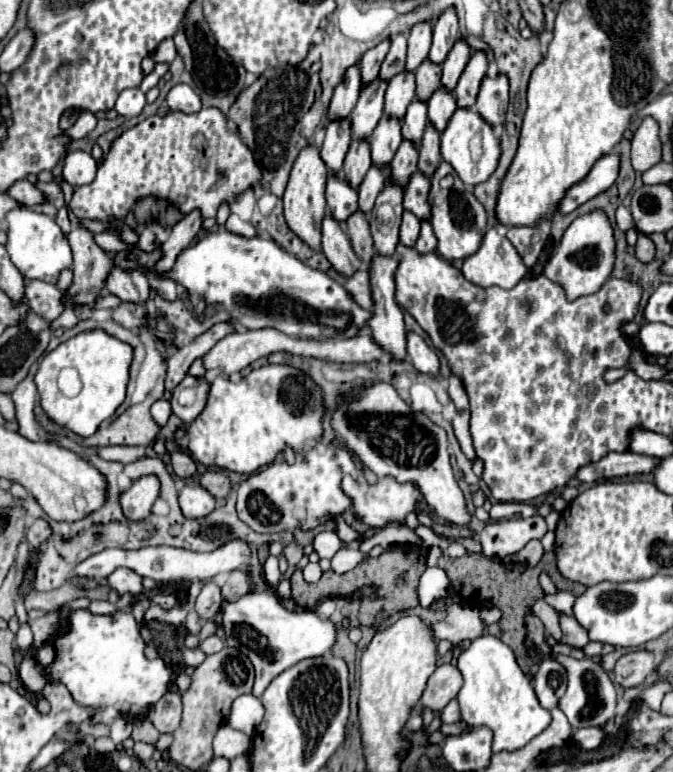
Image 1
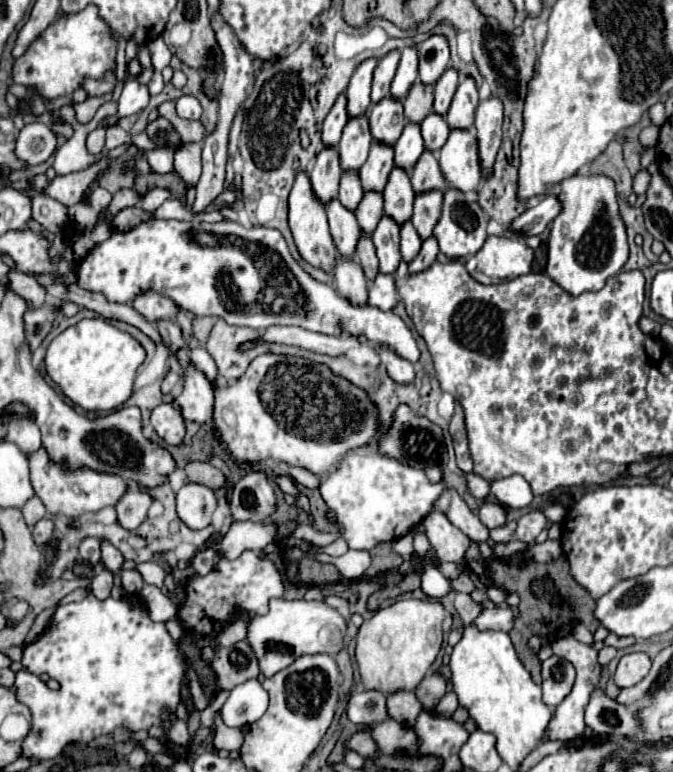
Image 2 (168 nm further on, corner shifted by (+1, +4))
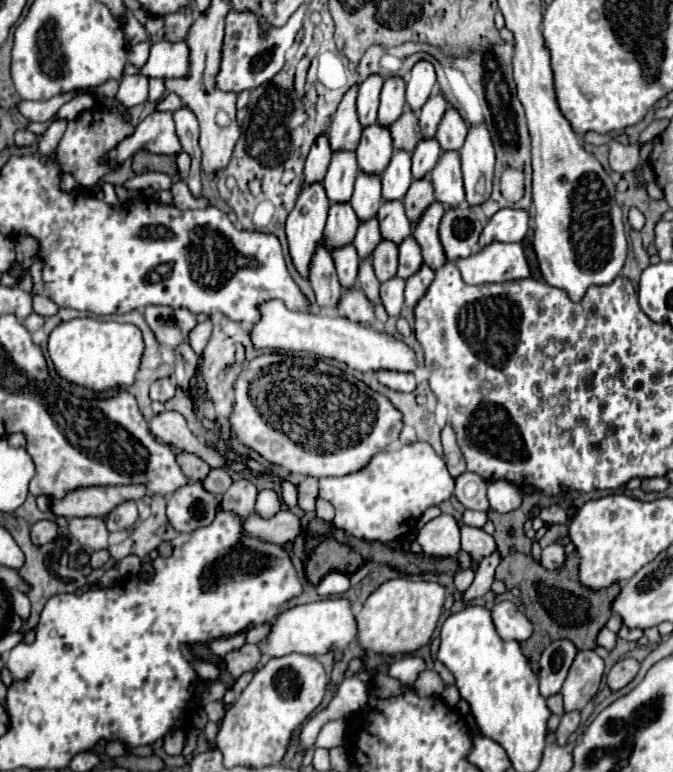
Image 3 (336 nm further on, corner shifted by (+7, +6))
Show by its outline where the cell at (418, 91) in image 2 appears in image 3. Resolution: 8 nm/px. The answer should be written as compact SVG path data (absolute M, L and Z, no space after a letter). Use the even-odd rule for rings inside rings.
M405 108L401 118L395 124L391 124L389 132L393 138L393 148L395 150L405 148L405 152L411 154L413 148L417 146L417 140L419 140L419 120L409 108Z

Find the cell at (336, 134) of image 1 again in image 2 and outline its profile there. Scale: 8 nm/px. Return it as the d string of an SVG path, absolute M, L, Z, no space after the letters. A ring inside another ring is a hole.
M327 146L327 150L321 150L317 154L317 162L309 178L313 184L313 192L321 202L329 202L331 198L337 196L341 164L339 164L339 152L333 146Z

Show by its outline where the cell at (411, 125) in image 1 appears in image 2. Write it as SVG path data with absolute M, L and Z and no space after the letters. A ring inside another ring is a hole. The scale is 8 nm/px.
M407 122L399 140L395 142L395 166L411 170L419 160L419 154L423 154L423 150L425 146L421 136L421 126L417 122Z

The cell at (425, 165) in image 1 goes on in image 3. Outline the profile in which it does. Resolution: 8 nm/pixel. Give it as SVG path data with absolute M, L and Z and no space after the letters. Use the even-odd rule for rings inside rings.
M423 178L423 180L415 180L407 192L407 196L403 198L403 206L405 206L405 214L409 218L411 224L417 224L417 216L421 216L421 212L425 212L425 208L429 208L429 204L433 204L435 200L435 192L433 192L433 184Z

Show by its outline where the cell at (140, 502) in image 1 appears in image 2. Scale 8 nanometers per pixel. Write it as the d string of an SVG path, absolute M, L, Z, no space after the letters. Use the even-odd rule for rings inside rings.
M143 488L127 490L121 496L121 500L117 502L119 524L127 530L135 530L147 518L147 510L149 510L151 502L153 502L153 498L149 496L147 490L143 490Z

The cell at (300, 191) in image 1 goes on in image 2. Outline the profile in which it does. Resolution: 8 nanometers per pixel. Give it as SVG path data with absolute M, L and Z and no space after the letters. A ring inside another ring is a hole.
M303 170L297 172L295 184L289 194L289 226L291 226L297 250L303 256L303 260L307 260L309 264L313 264L317 268L333 272L337 250L335 250L333 238L329 234L325 206L323 206L323 202L319 202L319 198L315 198L315 192L311 190L311 180L309 180L307 172L303 172Z

